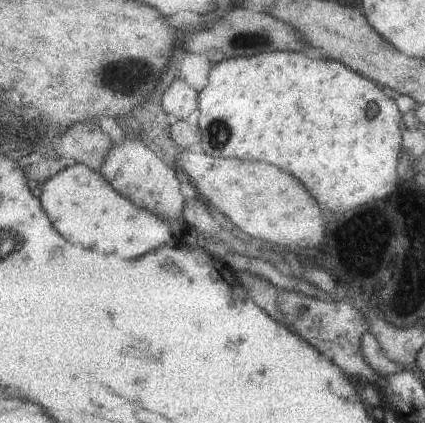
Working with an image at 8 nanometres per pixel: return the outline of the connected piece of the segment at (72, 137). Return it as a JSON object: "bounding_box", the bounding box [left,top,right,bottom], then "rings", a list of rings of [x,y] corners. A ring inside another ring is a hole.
{"bounding_box":[54,120,113,174],"rings":[[[87,120],[68,129],[54,147],[59,156],[71,157],[75,163],[86,164],[94,172],[102,174],[113,142],[104,132],[99,120]]]}

